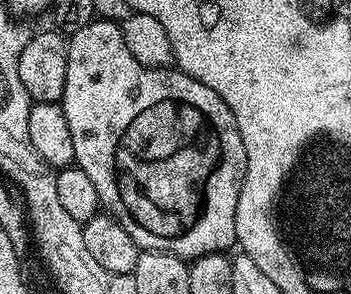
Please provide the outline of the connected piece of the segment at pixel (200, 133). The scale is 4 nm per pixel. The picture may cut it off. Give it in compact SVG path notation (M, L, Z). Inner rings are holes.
M93 18L86 26L82 26L82 30L71 33L68 40L66 90L62 107L66 114L66 123L70 126L70 138L74 138L75 167L86 170L90 182L94 182L94 190L98 190L101 209L107 215L113 216L122 226L122 230L126 230L126 234L134 238L137 248L149 252L169 252L191 262L211 252L227 253L228 247L236 244L236 211L240 181L243 180L246 170L246 150L242 146L242 134L238 134L238 126L234 122L230 106L226 106L226 102L222 102L222 98L218 98L218 94L214 94L210 86L202 86L202 82L172 66L142 66L142 62L138 62L138 58L130 54L130 46L126 46L126 38L122 38L122 30L117 21Z

